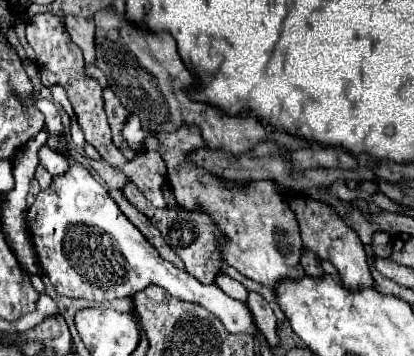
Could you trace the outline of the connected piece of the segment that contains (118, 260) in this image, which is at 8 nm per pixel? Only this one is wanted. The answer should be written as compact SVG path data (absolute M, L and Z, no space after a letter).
M60 138L60 154L68 160L68 170L52 178L46 190L40 190L34 204L28 208L26 224L40 260L42 272L50 278L56 292L68 298L84 298L92 302L110 302L114 298L134 296L148 284L158 284L172 296L200 304L212 312L230 334L262 336L248 306L240 300L226 296L216 284L200 284L188 272L160 258L154 246L142 232L122 214L108 190L70 156L68 144Z

